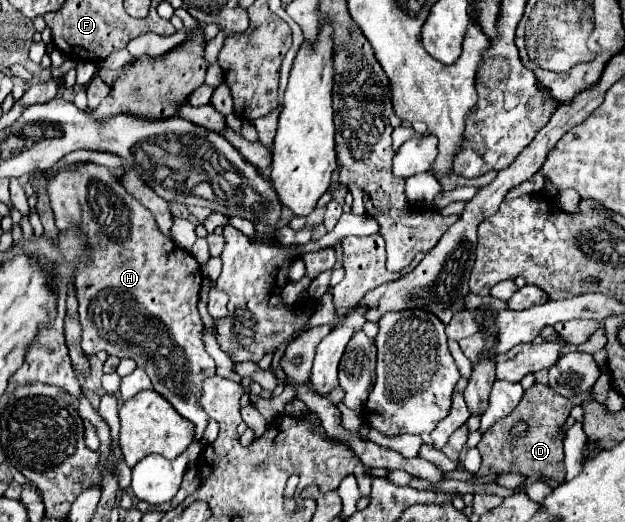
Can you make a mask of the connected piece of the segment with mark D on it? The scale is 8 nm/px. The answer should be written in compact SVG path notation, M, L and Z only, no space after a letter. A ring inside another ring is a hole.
M534 384L530 390L524 392L524 398L520 404L502 420L498 420L480 440L478 450L482 454L482 466L476 472L476 478L490 474L490 472L518 472L524 476L548 476L558 482L564 480L566 468L564 468L564 434L562 426L570 414L570 408L576 404L582 404L584 400L590 400L590 392L582 392L572 398L558 396L552 388ZM518 420L524 420L528 424L528 432L522 434L520 438L514 438L510 430L516 426Z

